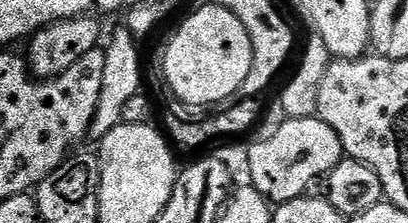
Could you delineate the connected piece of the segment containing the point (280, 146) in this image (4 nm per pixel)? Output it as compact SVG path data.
M286 119L267 139L251 145L246 167L250 170L252 186L271 204L277 205L303 198L309 192L306 190L318 178L329 176L330 170L343 158L340 137L336 137L322 119Z

